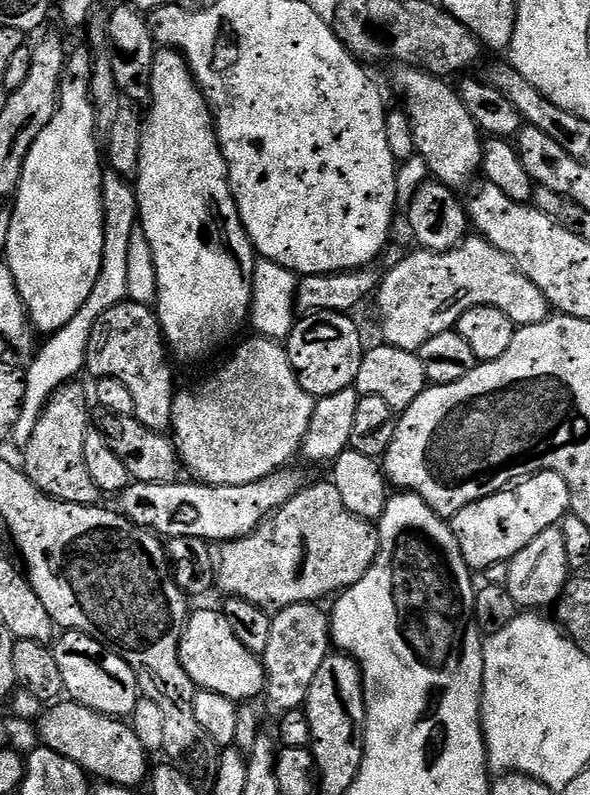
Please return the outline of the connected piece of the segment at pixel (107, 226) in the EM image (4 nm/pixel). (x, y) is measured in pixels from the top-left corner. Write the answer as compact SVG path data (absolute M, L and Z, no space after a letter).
M105 171L102 182L102 206L104 207L104 237L102 238L102 270L98 274L98 282L94 282L94 290L90 290L90 298L82 302L82 310L78 310L78 314L74 314L74 318L70 318L66 326L51 333L45 339L48 341L45 344L43 341L38 351L31 357L32 365L27 365L26 402L22 402L22 414L18 414L18 426L14 433L14 444L17 444L17 449L23 450L30 442L38 418L43 414L44 407L47 406L52 394L62 385L75 381L79 377L76 376L79 372L81 374L85 371L87 342L90 340L91 331L94 330L94 324L111 307L128 300L126 257L130 254L130 234L134 234L140 218L135 187L117 172Z

